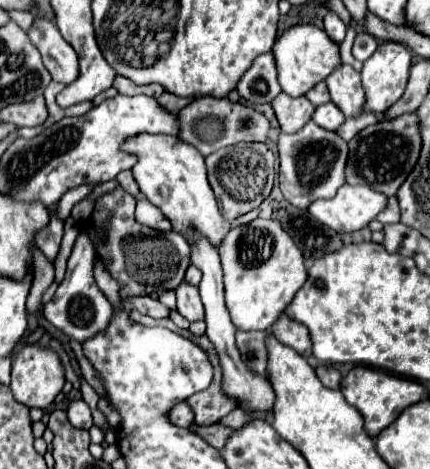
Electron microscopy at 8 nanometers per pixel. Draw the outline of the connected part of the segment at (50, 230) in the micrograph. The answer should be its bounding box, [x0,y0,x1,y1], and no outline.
[35,204,63,262]

